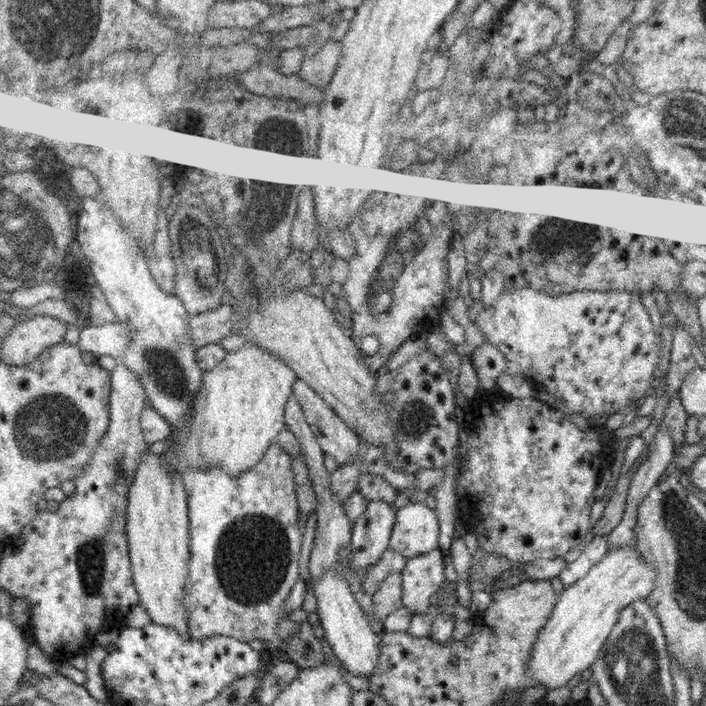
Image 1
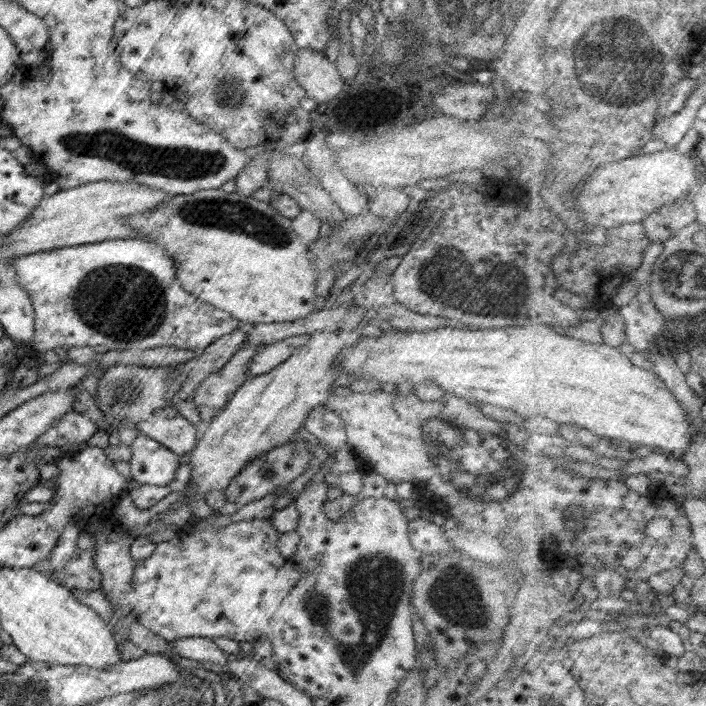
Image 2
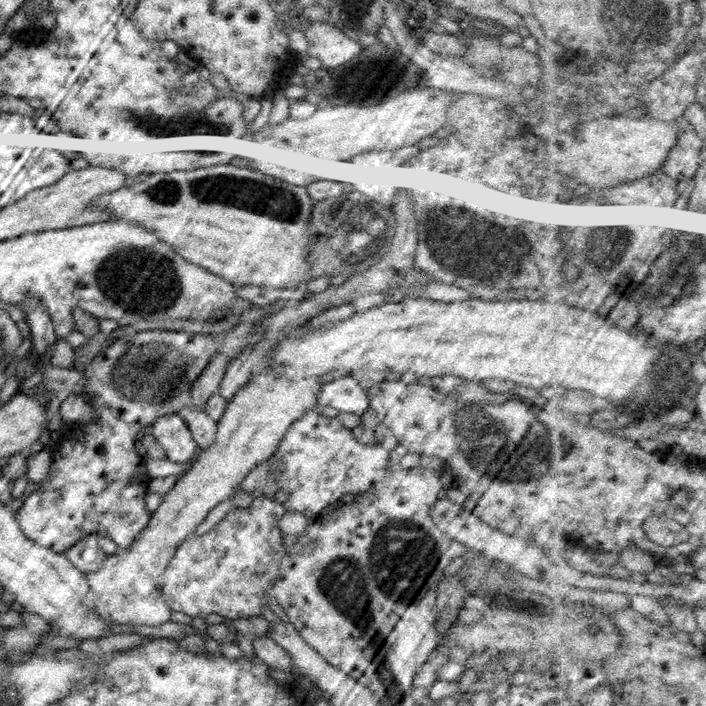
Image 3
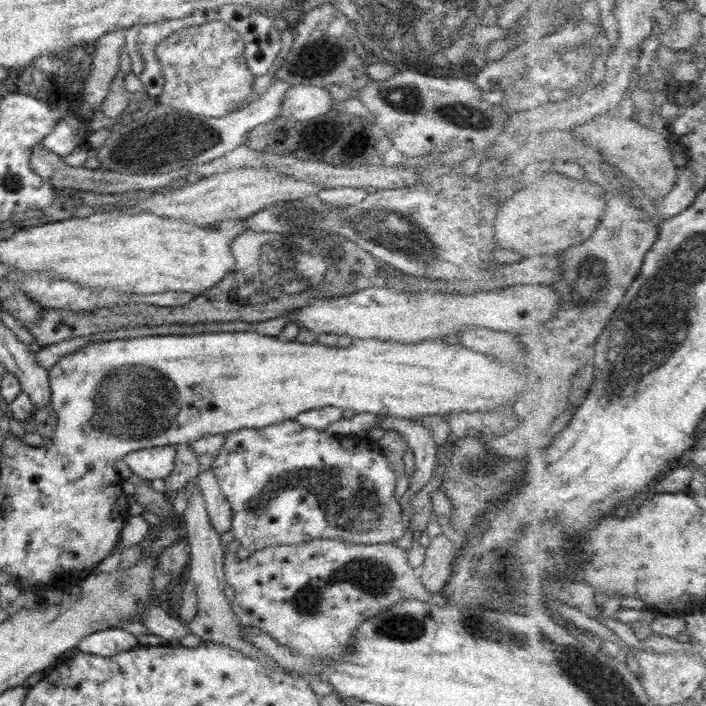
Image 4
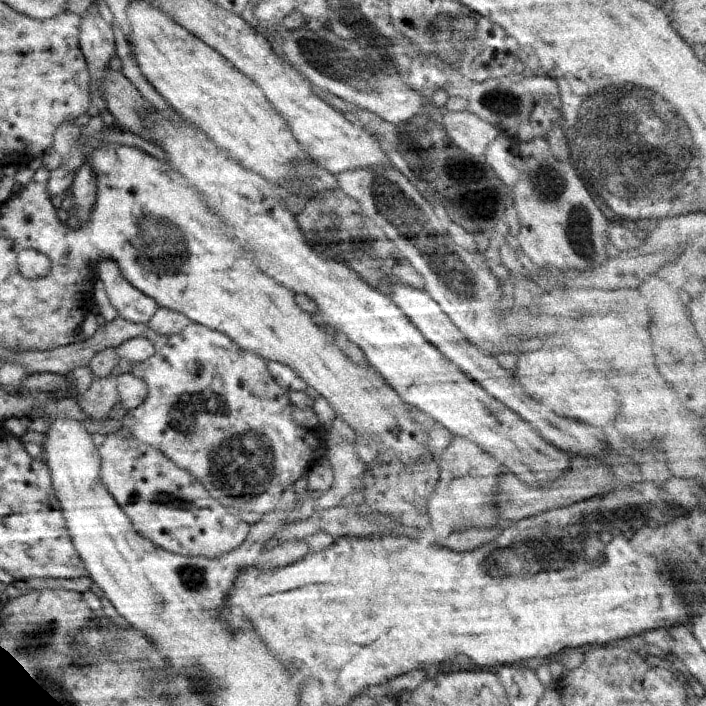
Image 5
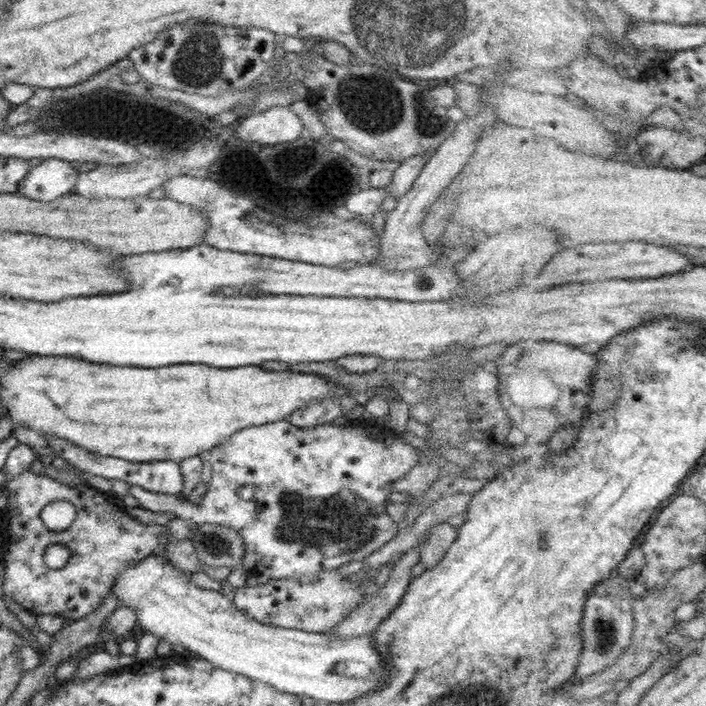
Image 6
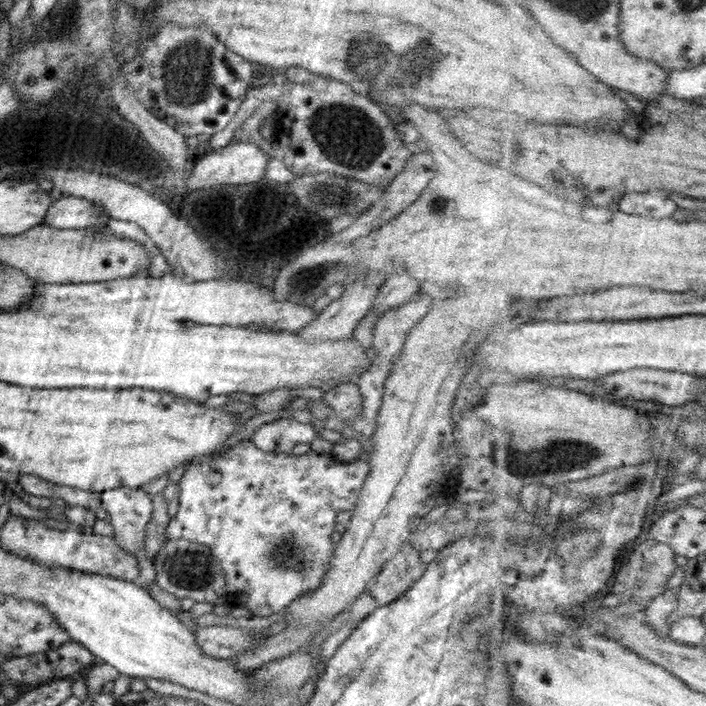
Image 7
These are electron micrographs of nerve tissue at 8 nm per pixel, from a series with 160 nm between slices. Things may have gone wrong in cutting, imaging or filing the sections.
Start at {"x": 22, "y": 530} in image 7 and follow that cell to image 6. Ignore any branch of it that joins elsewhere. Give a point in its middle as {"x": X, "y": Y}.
{"x": 103, "y": 539}

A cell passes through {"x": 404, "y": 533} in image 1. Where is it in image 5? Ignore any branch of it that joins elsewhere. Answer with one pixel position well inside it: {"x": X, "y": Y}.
{"x": 134, "y": 306}

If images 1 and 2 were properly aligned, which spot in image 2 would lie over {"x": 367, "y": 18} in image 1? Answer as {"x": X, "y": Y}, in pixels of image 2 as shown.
{"x": 641, "y": 372}

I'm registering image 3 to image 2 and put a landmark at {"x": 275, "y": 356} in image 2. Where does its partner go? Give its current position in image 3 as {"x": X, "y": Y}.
{"x": 294, "y": 332}

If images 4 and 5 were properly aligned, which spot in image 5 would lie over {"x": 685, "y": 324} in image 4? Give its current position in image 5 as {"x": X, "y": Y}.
{"x": 617, "y": 556}

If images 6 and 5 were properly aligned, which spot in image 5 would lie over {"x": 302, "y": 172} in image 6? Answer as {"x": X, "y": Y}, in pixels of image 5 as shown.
{"x": 446, "y": 183}

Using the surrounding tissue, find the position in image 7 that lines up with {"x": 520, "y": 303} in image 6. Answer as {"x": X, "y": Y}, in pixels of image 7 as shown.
{"x": 493, "y": 340}

